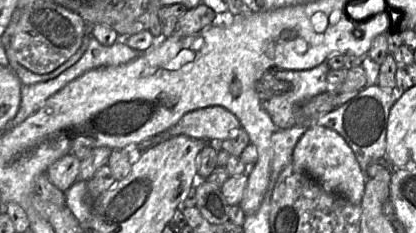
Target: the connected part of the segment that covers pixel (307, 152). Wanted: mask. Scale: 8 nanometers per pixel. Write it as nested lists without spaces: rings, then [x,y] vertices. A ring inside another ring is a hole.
[[[316,124],[309,126],[294,148],[292,163],[324,190],[343,196],[352,204],[361,204],[365,189],[364,174],[353,150],[336,131]]]

